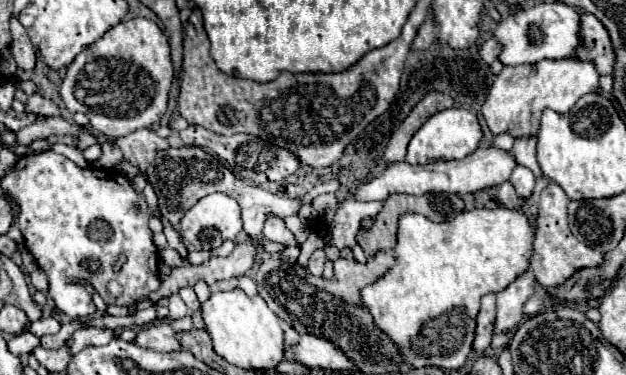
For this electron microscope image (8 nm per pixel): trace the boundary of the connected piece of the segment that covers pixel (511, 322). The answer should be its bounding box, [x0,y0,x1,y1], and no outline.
[494,269,536,333]

